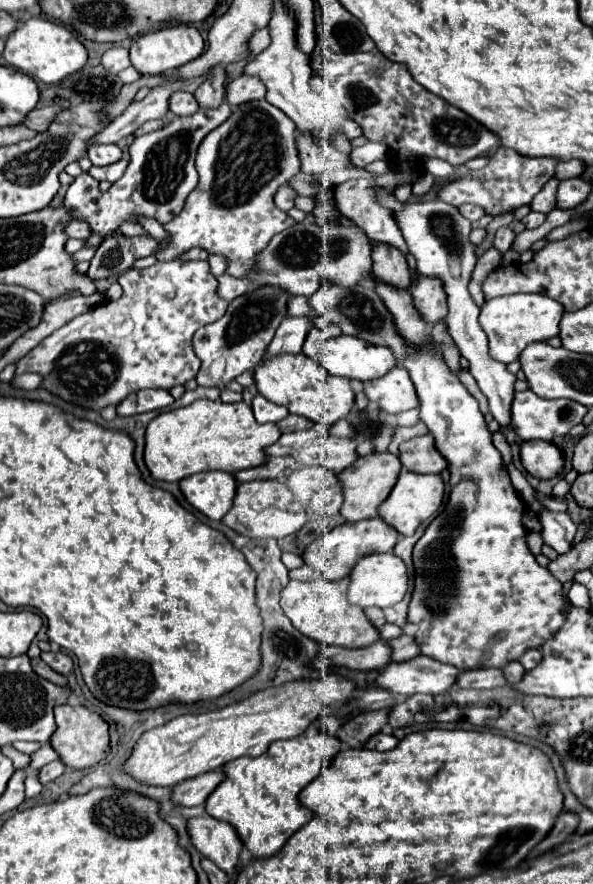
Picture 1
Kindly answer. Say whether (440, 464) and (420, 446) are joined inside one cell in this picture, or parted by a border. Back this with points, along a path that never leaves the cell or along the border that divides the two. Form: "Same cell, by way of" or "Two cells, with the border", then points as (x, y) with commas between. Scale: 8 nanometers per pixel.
Same cell, by way of (429, 461)

